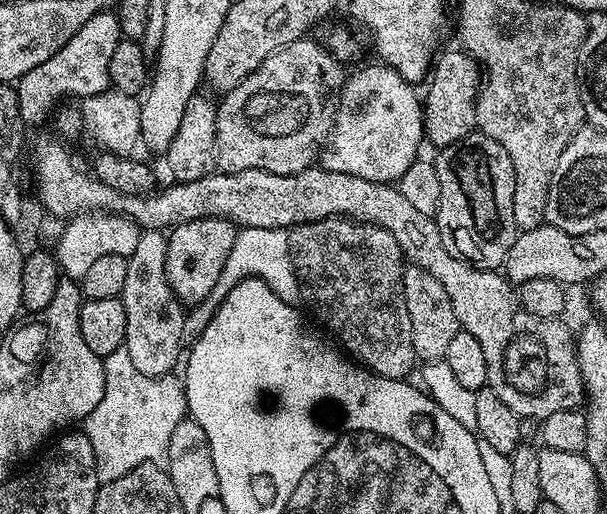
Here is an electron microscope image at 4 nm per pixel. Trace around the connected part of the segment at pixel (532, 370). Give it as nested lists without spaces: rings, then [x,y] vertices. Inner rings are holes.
[[[50,133],[39,134],[35,138],[35,147],[31,150],[31,158],[35,161],[35,190],[39,193],[39,202],[47,209],[46,213],[50,217],[58,220],[70,220],[80,214],[94,214],[102,212],[105,214],[121,214],[125,218],[131,219],[140,231],[144,230],[161,230],[166,231],[168,228],[174,228],[185,224],[189,220],[197,220],[198,218],[227,218],[230,222],[235,223],[236,227],[242,228],[248,226],[249,228],[277,228],[278,230],[287,230],[293,226],[300,226],[306,222],[316,222],[317,220],[325,220],[326,218],[351,218],[354,222],[364,222],[365,224],[373,224],[385,228],[389,232],[393,232],[393,240],[397,240],[397,244],[401,248],[404,259],[410,265],[420,266],[425,268],[425,272],[429,272],[429,276],[435,277],[436,280],[445,288],[446,294],[449,295],[449,301],[453,303],[453,312],[457,312],[457,320],[460,327],[469,332],[469,336],[473,336],[481,344],[482,350],[485,352],[485,368],[487,369],[487,386],[493,392],[497,392],[497,396],[501,396],[504,404],[509,404],[509,408],[513,408],[513,412],[519,415],[520,419],[527,420],[527,418],[536,418],[542,420],[553,416],[553,412],[569,412],[570,410],[580,409],[585,402],[585,391],[583,389],[583,381],[579,375],[579,357],[575,354],[575,338],[573,337],[573,330],[563,323],[562,317],[557,318],[542,318],[541,316],[533,316],[533,312],[524,310],[519,305],[519,296],[516,287],[508,282],[502,273],[494,270],[482,270],[476,266],[471,266],[465,260],[457,260],[453,256],[449,256],[449,252],[441,244],[441,232],[437,228],[434,218],[425,216],[425,212],[417,212],[417,208],[413,208],[405,200],[405,196],[401,196],[401,192],[394,185],[388,183],[374,183],[373,180],[361,179],[360,176],[353,176],[345,172],[337,172],[336,170],[324,170],[322,165],[316,164],[307,167],[306,170],[297,172],[296,174],[274,174],[273,172],[265,172],[261,168],[245,168],[245,172],[233,172],[232,174],[225,174],[216,172],[209,176],[201,176],[201,180],[189,180],[188,182],[175,182],[170,184],[162,190],[156,188],[150,194],[126,194],[125,192],[117,192],[117,188],[109,188],[109,184],[101,184],[90,173],[87,174],[83,170],[78,170],[77,167],[71,163],[71,154],[66,150],[64,143],[58,137],[52,136]]]

